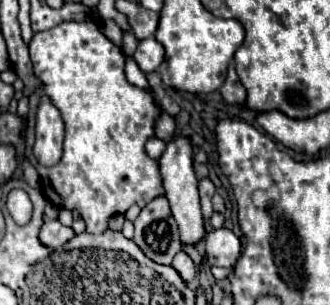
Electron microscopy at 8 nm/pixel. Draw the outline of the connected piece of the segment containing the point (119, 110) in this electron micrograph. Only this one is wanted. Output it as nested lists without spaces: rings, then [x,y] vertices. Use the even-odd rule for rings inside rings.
[[[64,21],[50,31],[36,33],[30,41],[30,59],[34,65],[34,75],[42,83],[38,93],[30,95],[30,113],[28,113],[28,129],[26,129],[26,159],[36,167],[40,175],[40,185],[44,195],[52,205],[58,209],[80,211],[82,221],[86,223],[86,233],[100,235],[108,229],[108,219],[112,215],[122,215],[128,211],[130,205],[144,207],[154,197],[164,195],[162,179],[158,161],[150,159],[144,151],[144,145],[150,137],[154,137],[154,125],[160,115],[160,107],[156,105],[150,91],[134,87],[128,83],[124,75],[124,55],[122,49],[116,47],[104,33],[100,31],[98,23],[88,21]],[[42,97],[50,97],[52,105],[62,113],[66,125],[66,139],[64,139],[64,155],[60,163],[54,167],[42,167],[36,157],[32,155],[32,141],[34,141],[34,115]]]

